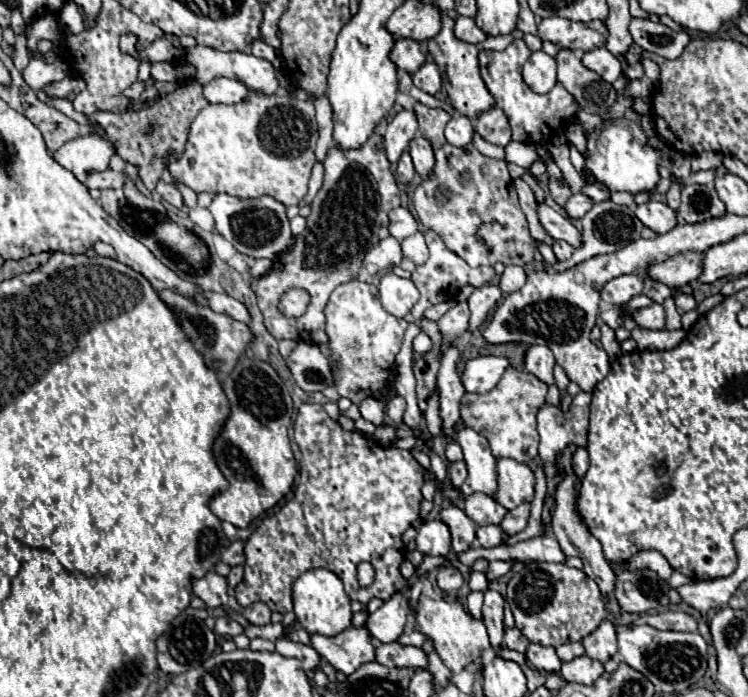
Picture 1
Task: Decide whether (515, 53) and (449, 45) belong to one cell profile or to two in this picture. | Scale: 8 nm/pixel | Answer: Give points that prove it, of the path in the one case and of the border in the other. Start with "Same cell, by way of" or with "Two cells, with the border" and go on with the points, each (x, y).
Two cells, with the border (497, 105), (495, 98), (490, 94), (490, 91), (486, 88), (486, 83), (482, 80), (478, 54), (480, 50), (502, 52), (514, 40), (523, 39)

